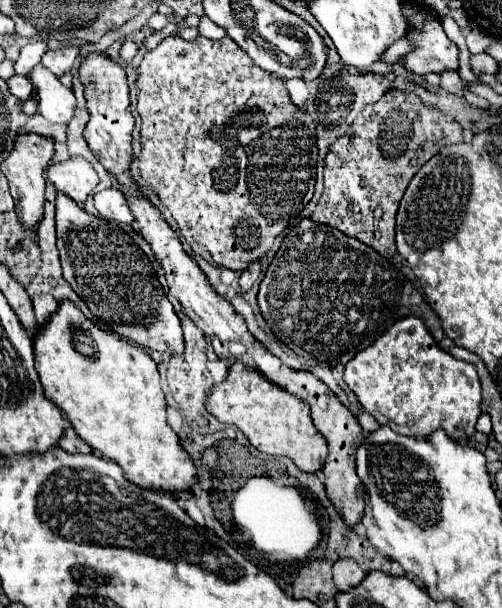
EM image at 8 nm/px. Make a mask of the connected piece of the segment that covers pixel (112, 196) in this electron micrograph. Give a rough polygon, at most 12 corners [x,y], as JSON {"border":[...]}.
{"border":[[116,189],[94,195],[98,217],[130,225],[134,215]]}

